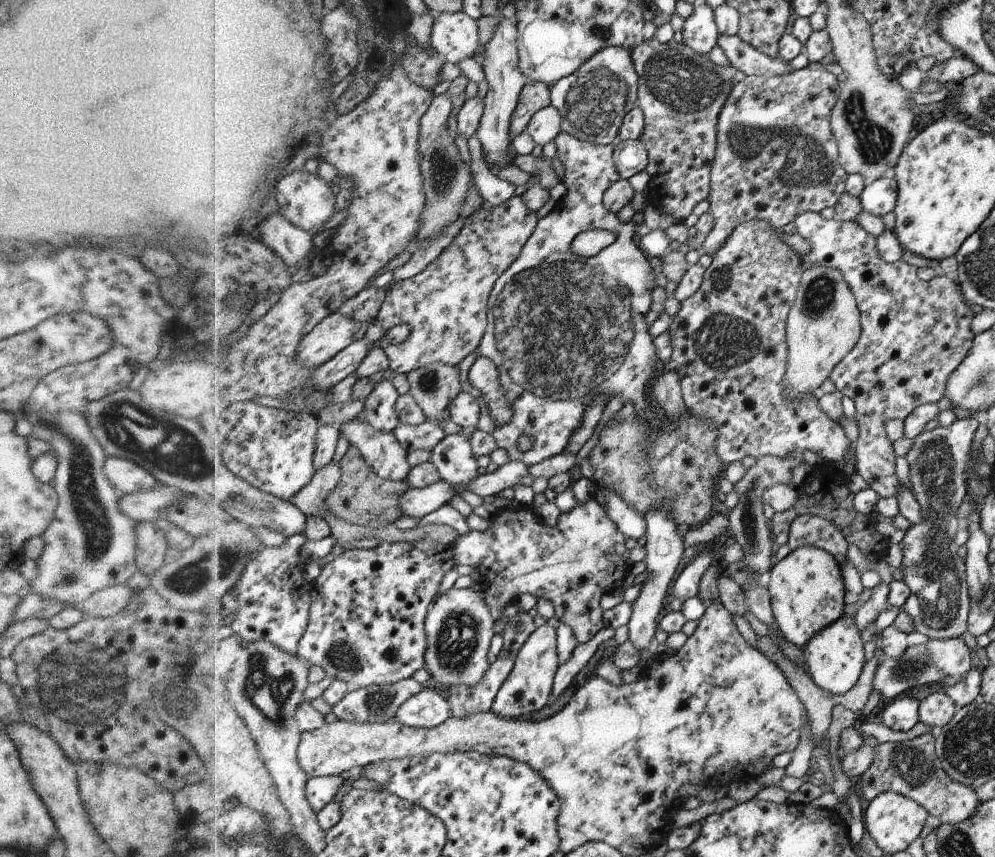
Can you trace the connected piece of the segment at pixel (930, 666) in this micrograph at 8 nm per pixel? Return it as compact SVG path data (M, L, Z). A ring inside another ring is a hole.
M963 636L956 638L946 638L946 640L928 639L927 642L910 646L900 658L890 658L888 656L880 658L874 678L872 678L872 693L877 692L880 697L880 704L892 702L898 694L910 692L914 686L922 684L932 684L943 680L944 676L966 676L970 672L970 650L964 644Z

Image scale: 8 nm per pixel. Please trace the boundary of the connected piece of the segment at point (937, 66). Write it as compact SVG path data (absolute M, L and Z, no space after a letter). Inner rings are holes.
M955 52L952 58L946 61L936 61L932 68L926 72L924 80L934 80L939 83L962 82L968 76L978 72L978 66L972 64L970 58L966 58L964 54Z

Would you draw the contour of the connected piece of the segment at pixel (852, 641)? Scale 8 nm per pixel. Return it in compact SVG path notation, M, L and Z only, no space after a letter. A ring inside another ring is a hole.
M842 616L838 621L833 622L826 629L820 630L810 638L808 644L802 649L804 651L807 672L812 677L818 688L827 690L833 697L848 692L860 676L864 668L864 648L862 638L856 626L853 616Z

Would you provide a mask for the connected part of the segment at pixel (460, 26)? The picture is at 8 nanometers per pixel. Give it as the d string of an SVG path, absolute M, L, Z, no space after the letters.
M462 11L442 13L434 24L432 40L433 47L447 62L460 64L462 60L474 57L480 46L476 19Z

